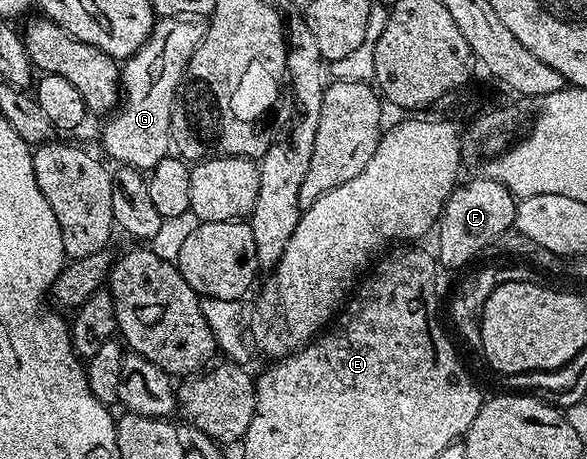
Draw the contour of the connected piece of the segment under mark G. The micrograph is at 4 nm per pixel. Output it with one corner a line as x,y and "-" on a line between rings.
159,18
155,26
151,30
145,44
134,54
133,57
126,59
121,66
121,101
117,109
106,119
107,122
103,126
103,146
107,149
106,157
108,159
116,158
116,163
124,166
133,166
136,170
149,172
158,164
162,158
168,157
169,151
172,149
173,143
171,140
171,117
173,116
173,108
175,107
175,97
179,94
179,85
183,82
183,74
187,70
189,60
193,56
193,52
197,52
199,45
203,43
203,37
207,31
207,26
202,21
192,20
189,18

